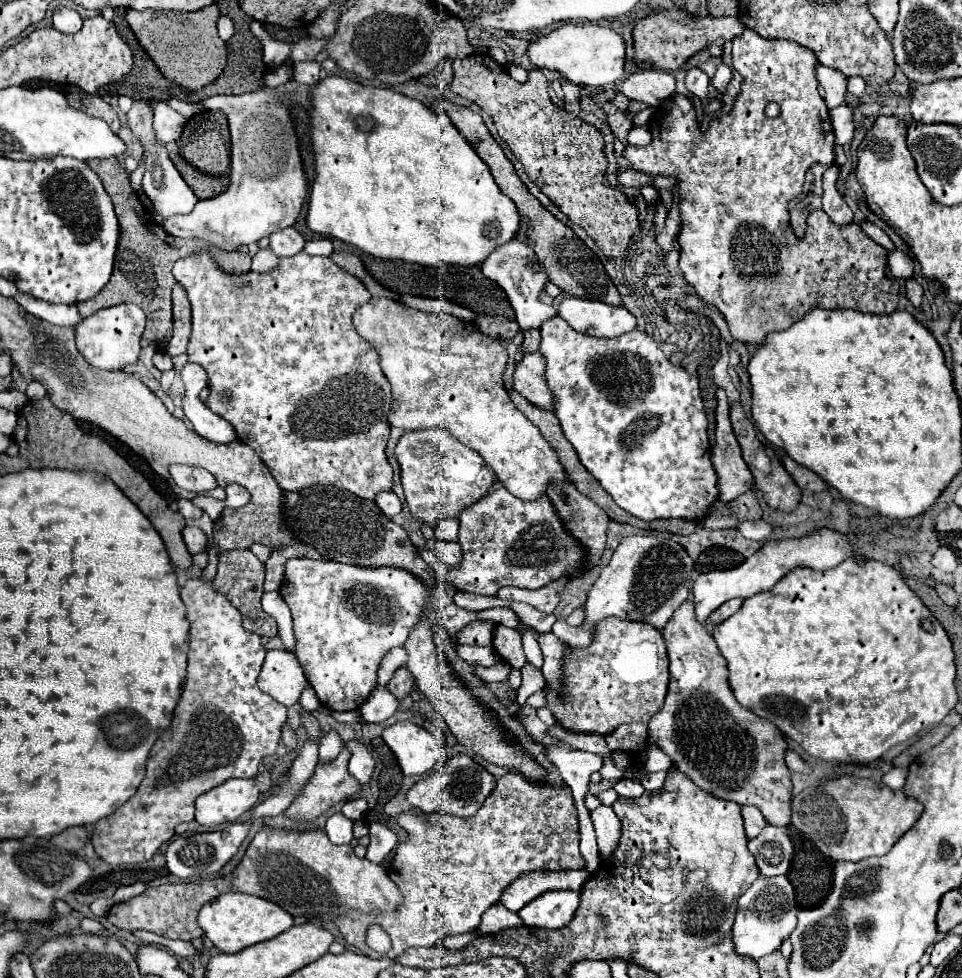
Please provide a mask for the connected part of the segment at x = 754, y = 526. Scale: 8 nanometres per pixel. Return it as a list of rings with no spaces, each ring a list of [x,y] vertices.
[[[765,520],[759,521],[744,521],[739,526],[739,531],[743,531],[743,537],[745,539],[759,539],[759,541],[765,541],[769,539],[773,527]]]

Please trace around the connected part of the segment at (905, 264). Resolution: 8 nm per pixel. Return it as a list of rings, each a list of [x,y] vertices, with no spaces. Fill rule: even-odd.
[[[891,251],[889,255],[887,255],[887,261],[889,261],[889,265],[891,265],[891,273],[897,277],[897,279],[909,279],[911,275],[913,275],[913,261],[907,257],[907,255],[903,255],[901,251]]]

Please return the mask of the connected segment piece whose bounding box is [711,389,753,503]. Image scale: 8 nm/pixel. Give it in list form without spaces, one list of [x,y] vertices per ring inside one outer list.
[[[717,389],[717,431],[715,431],[715,447],[711,451],[711,461],[717,471],[717,487],[719,501],[729,503],[739,495],[751,491],[753,475],[741,457],[739,443],[733,435],[729,421],[729,401],[723,389]]]

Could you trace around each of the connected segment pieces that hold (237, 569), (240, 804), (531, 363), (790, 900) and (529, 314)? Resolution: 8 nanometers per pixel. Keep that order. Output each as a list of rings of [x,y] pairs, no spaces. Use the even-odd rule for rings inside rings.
[[[227,551],[219,555],[219,567],[217,567],[217,577],[215,577],[215,589],[223,593],[243,615],[243,627],[247,631],[253,631],[257,635],[265,637],[275,637],[277,627],[275,619],[267,615],[261,609],[261,595],[263,595],[263,581],[265,581],[265,567],[263,563],[251,553],[251,551]]]
[[[229,779],[227,783],[203,793],[195,803],[195,821],[205,827],[233,823],[253,809],[259,799],[255,779]]]
[[[539,351],[525,353],[523,359],[515,365],[513,387],[533,405],[551,409],[551,391],[545,381],[545,359]]]
[[[759,877],[741,897],[737,903],[737,917],[733,925],[733,943],[739,955],[747,955],[759,959],[769,955],[781,947],[785,939],[795,929],[797,923],[797,905],[795,905],[795,891],[787,877]]]
[[[513,239],[511,243],[505,243],[503,247],[495,247],[495,251],[489,255],[489,259],[481,263],[481,269],[483,269],[485,277],[499,283],[499,287],[507,293],[509,303],[515,311],[515,319],[521,329],[541,327],[541,323],[545,323],[547,319],[551,319],[557,313],[555,307],[539,303],[539,293],[543,291],[543,287],[549,279],[547,279],[543,267],[539,265],[539,261],[535,259],[535,253],[529,245]]]

